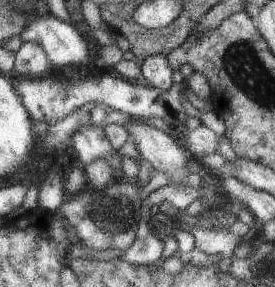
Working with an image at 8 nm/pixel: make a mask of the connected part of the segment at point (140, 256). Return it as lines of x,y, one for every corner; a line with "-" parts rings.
143,199
141,203
143,203
140,207
141,225
137,229
137,237
133,245
122,251
118,258
134,264
153,264
161,259
165,245
159,236
153,235
154,231
147,225
150,212
150,207
147,206
148,200

